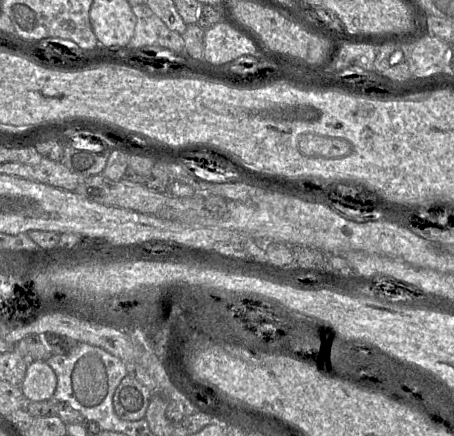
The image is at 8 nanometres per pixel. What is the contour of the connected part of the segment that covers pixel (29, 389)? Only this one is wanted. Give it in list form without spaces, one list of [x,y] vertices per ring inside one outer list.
[[[29,361],[24,379],[19,386],[27,401],[44,401],[53,398],[57,379],[45,361]]]

